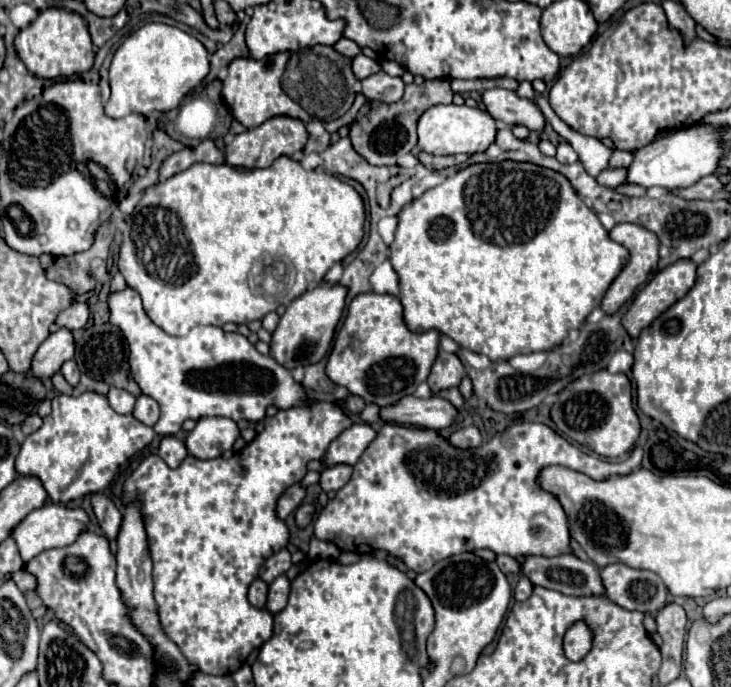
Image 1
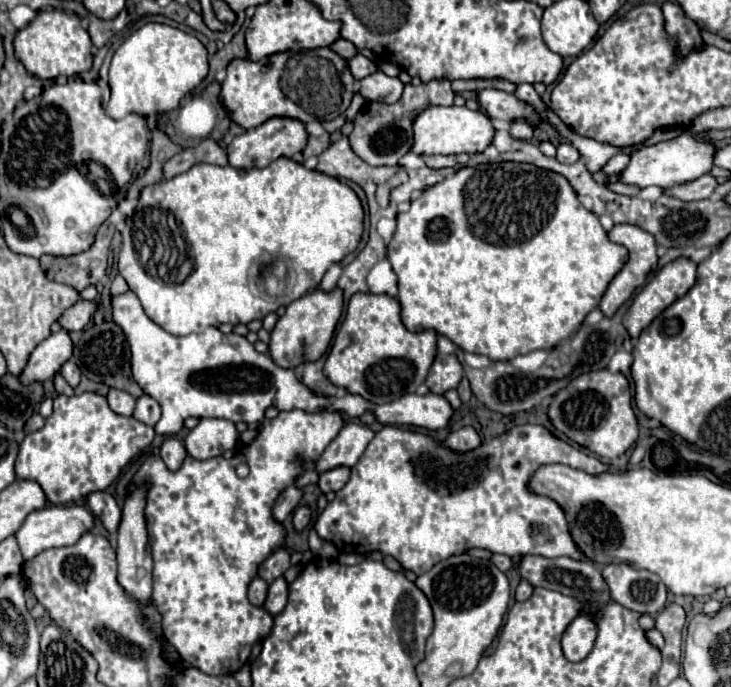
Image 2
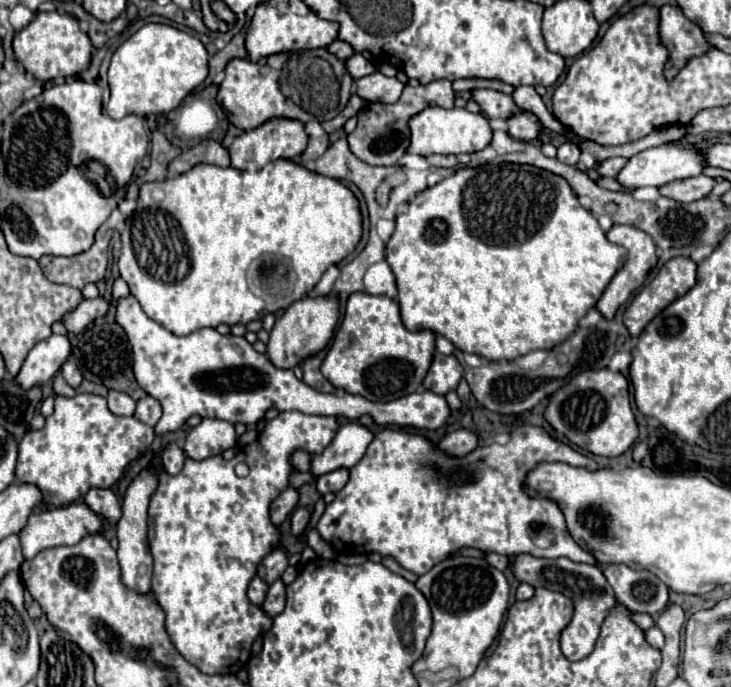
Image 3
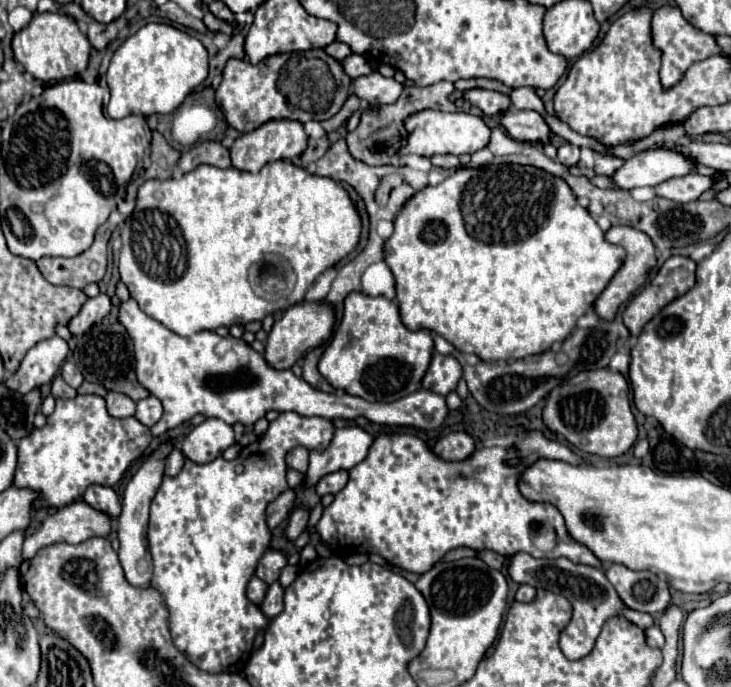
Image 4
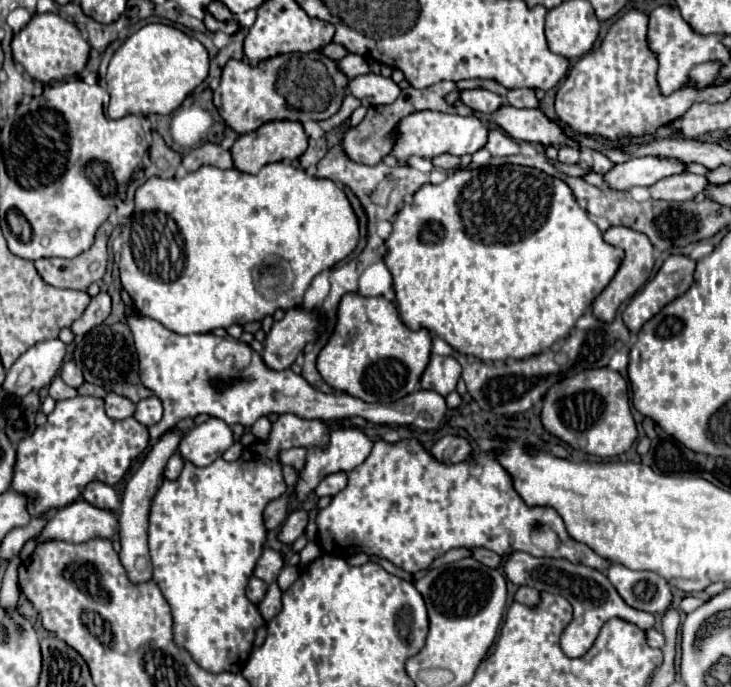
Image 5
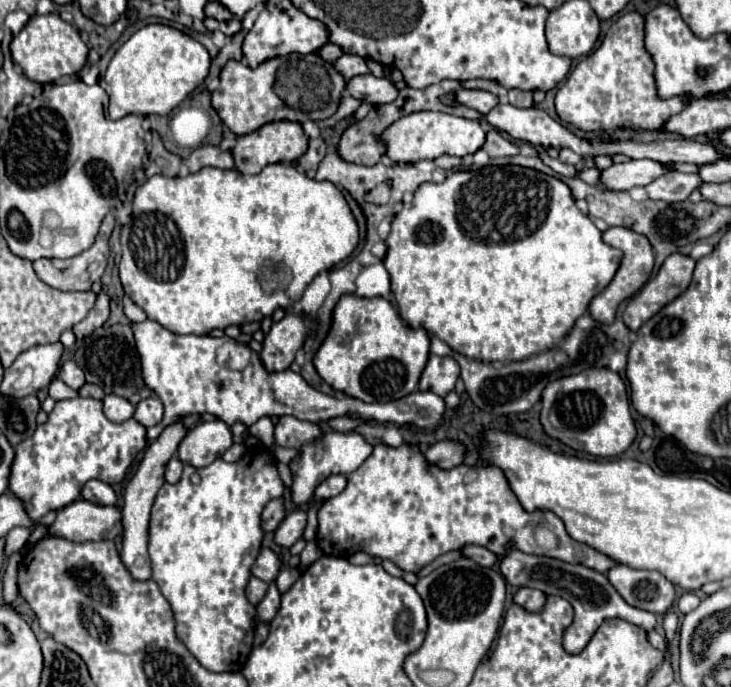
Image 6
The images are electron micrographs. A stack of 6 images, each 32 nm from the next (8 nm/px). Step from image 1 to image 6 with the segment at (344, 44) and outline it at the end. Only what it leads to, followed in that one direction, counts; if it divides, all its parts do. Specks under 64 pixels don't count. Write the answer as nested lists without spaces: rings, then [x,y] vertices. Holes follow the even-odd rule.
[[[326,44],[326,46],[320,48],[318,52],[320,52],[320,56],[324,56],[324,60],[328,60],[328,62],[336,62],[336,60],[344,54],[342,48],[336,46],[336,44]]]

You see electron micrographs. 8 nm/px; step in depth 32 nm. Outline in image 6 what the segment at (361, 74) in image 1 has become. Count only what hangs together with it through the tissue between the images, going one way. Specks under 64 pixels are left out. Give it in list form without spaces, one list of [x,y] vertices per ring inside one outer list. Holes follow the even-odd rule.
[[[344,54],[342,58],[338,58],[336,62],[336,70],[346,78],[354,78],[354,76],[360,76],[360,74],[368,74],[368,66],[366,66],[366,60],[360,58],[360,56],[354,56],[354,54]]]

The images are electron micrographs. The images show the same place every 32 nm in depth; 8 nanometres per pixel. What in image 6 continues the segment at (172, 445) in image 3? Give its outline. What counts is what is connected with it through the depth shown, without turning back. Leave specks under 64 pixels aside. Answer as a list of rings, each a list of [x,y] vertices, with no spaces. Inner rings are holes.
[[[172,456],[172,458],[170,458],[170,462],[166,464],[166,474],[164,474],[166,482],[170,482],[170,484],[176,484],[176,480],[180,480],[182,466],[184,466],[184,464],[180,462],[180,458],[178,458],[178,456]]]

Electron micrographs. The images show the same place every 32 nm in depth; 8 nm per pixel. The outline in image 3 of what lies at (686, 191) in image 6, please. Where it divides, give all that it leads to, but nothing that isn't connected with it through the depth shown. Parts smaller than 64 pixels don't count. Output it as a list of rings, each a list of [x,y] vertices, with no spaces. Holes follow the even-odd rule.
[[[696,176],[692,180],[680,180],[676,184],[666,184],[660,188],[662,196],[674,198],[678,202],[692,202],[706,198],[714,188],[714,178],[710,176]]]

